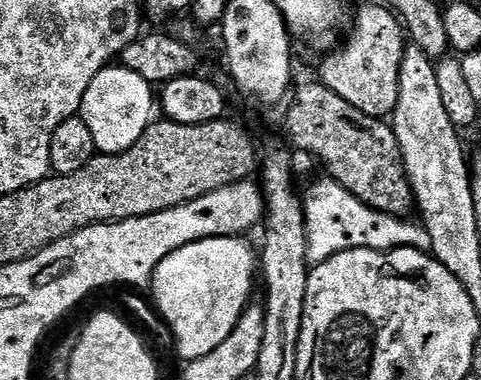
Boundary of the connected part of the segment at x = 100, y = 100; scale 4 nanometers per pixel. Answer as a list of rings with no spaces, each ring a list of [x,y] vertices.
[[[113,64],[109,70],[98,71],[92,83],[83,87],[79,117],[83,118],[86,128],[90,130],[99,153],[121,154],[141,138],[154,118],[152,90],[153,83],[142,80],[138,72],[130,72],[119,64]]]

